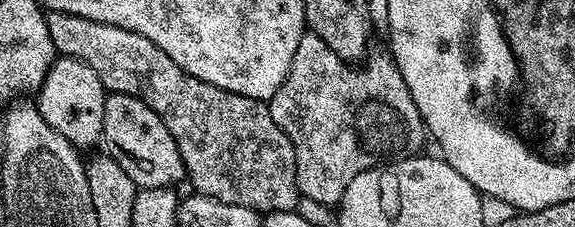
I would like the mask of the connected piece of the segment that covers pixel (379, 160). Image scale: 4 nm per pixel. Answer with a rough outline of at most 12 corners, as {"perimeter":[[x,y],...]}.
{"perimeter":[[305,32],[267,99],[301,195],[419,155],[391,53],[345,62]]}

